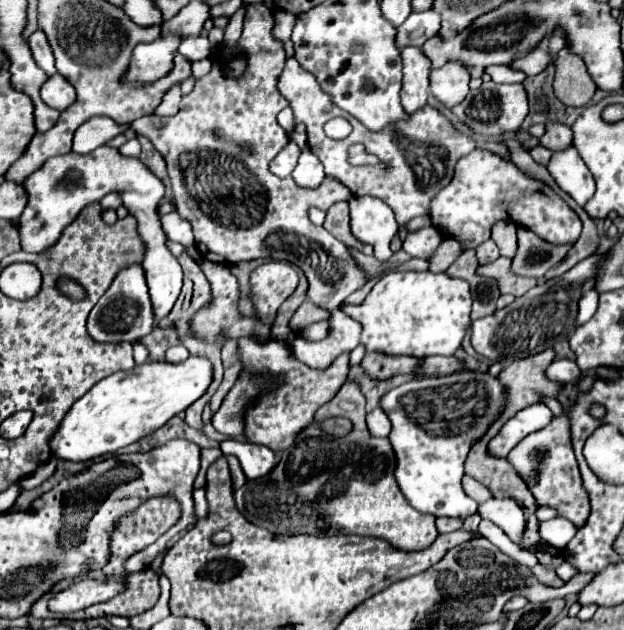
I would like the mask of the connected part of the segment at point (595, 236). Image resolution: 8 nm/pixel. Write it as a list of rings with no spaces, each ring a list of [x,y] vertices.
[[[578,208],[578,210],[574,210],[574,212],[580,216],[584,228],[582,228],[582,236],[580,236],[578,242],[574,244],[574,248],[572,248],[570,256],[568,256],[568,260],[562,262],[562,268],[566,268],[566,270],[570,270],[574,264],[578,264],[580,260],[584,260],[586,256],[596,254],[598,244],[600,244],[600,234],[598,234],[598,228],[596,228],[594,218],[590,218],[590,216],[584,212],[584,208]]]

